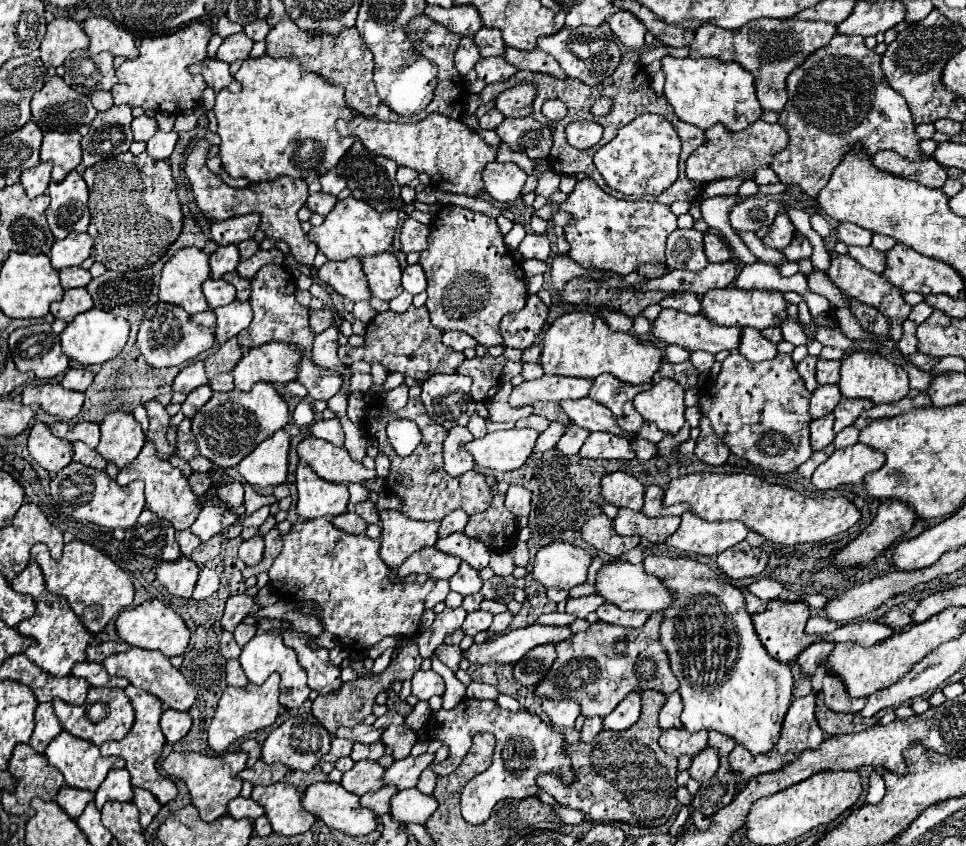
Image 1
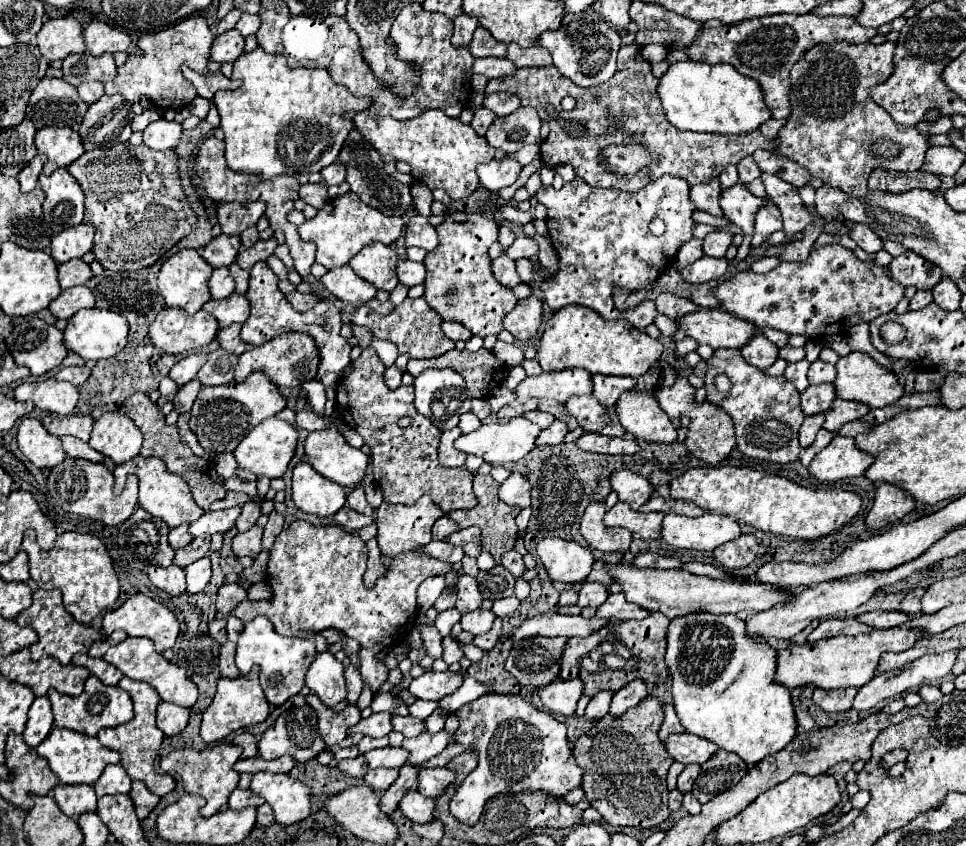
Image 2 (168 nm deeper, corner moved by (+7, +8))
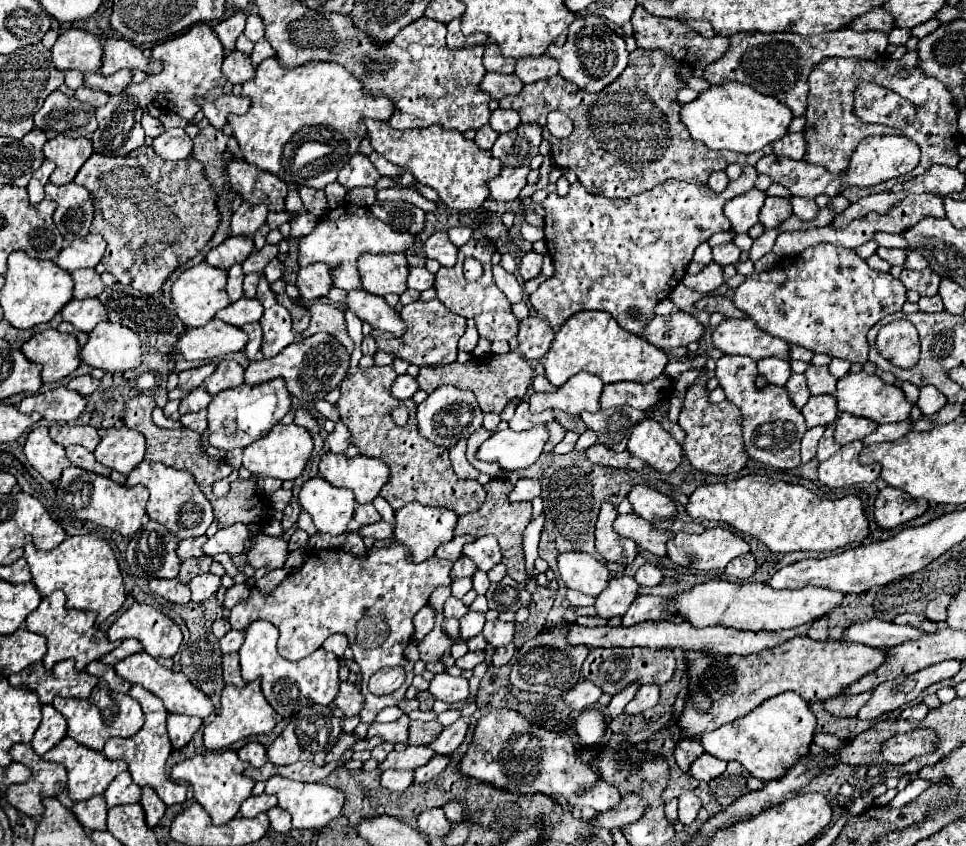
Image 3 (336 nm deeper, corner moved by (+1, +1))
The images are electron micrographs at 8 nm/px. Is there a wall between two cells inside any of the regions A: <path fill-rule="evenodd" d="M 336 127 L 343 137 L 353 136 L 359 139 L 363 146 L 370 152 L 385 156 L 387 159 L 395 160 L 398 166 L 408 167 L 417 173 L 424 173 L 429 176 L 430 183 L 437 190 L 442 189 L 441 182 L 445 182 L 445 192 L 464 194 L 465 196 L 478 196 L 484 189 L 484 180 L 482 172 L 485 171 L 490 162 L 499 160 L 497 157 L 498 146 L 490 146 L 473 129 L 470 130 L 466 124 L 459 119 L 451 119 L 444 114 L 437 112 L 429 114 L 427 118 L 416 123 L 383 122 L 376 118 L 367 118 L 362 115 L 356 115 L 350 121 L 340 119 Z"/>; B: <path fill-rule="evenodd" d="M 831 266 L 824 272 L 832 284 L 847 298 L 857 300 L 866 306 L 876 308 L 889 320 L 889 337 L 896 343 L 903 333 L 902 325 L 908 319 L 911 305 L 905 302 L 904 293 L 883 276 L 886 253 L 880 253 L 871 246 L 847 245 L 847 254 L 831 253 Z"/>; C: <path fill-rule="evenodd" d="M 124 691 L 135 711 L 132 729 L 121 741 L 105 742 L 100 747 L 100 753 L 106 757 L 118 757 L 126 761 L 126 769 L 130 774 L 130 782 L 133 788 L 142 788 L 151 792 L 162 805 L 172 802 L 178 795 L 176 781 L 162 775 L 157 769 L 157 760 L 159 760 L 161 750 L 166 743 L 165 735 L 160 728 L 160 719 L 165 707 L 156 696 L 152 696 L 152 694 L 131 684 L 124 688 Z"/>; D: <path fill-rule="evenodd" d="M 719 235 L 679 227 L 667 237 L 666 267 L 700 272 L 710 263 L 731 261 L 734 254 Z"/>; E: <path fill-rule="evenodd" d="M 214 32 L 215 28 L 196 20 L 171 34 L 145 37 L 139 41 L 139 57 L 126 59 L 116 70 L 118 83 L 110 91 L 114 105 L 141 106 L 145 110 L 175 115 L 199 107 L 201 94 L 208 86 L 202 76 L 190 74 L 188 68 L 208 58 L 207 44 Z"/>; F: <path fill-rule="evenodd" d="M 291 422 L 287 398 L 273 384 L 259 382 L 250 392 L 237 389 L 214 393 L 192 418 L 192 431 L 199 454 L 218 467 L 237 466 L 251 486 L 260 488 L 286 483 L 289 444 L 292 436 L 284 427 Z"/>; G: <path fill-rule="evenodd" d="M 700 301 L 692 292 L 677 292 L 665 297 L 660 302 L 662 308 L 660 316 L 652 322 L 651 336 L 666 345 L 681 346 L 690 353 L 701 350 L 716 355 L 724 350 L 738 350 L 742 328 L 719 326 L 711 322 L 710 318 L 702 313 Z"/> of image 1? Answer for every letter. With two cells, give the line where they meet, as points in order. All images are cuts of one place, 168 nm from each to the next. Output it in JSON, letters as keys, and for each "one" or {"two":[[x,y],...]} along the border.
{"A":"one","B":{"two":[[847,254],[865,267],[881,273]]},"C":"one","D":{"two":[[704,234],[703,250],[709,263]]},"E":"one","F":{"two":[[283,429],[277,429],[270,436],[263,439],[236,465]]},"G":{"two":[[662,309],[666,307],[686,313],[701,313]]}}

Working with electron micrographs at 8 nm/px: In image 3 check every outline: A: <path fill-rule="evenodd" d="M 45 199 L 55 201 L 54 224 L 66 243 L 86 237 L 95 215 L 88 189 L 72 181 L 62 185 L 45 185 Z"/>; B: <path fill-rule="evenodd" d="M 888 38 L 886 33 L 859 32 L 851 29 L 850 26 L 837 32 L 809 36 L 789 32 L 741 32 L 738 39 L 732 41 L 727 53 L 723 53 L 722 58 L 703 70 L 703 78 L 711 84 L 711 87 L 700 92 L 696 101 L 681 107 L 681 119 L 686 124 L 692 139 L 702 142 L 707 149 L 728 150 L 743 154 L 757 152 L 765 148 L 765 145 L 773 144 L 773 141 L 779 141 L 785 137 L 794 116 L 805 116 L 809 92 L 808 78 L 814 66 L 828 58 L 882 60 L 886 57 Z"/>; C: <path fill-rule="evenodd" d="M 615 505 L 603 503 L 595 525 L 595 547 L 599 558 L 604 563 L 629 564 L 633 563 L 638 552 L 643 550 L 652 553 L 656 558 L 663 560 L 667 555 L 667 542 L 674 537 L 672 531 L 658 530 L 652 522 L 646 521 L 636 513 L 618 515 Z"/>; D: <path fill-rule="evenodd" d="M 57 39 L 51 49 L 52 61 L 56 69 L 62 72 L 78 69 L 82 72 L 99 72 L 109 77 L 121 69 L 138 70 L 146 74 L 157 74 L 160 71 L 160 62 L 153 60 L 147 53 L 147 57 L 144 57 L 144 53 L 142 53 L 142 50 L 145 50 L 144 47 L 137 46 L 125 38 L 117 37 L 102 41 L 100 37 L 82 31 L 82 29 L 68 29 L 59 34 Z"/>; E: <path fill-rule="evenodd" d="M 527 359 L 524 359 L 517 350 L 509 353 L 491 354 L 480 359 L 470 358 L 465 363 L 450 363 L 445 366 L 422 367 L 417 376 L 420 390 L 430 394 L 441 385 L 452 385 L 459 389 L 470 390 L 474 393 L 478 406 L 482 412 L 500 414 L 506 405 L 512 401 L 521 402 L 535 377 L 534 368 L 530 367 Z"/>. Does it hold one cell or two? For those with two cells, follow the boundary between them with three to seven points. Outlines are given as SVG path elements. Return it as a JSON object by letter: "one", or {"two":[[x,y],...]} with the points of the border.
{"A":"one","B":{"two":[[711,85],[722,84],[728,80],[749,85],[764,94],[773,96],[795,115]]},"C":{"two":[[619,515],[613,521],[612,527],[621,536],[631,538],[640,550]]},"D":{"two":[[104,41],[102,56],[99,71]]},"E":"one"}

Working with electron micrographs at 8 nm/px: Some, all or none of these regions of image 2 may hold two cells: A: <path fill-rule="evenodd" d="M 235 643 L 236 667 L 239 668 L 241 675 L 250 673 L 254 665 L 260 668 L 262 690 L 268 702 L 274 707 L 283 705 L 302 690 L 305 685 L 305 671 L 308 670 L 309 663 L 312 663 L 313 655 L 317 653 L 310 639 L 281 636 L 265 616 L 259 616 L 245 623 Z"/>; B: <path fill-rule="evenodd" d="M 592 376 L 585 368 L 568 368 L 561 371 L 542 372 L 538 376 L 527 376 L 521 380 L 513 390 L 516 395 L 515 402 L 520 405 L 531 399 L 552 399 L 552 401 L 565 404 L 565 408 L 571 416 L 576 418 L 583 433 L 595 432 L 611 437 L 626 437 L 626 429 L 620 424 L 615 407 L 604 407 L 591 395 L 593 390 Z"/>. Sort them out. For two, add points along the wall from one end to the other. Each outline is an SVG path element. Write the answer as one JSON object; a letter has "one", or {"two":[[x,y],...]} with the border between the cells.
{"A":"one","B":{"two":[[590,395],[574,394],[564,403]]}}

